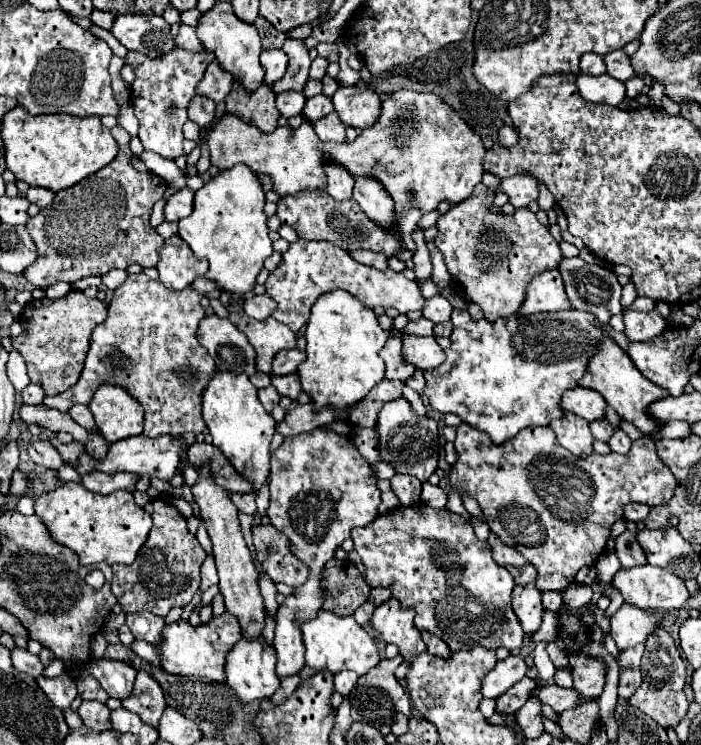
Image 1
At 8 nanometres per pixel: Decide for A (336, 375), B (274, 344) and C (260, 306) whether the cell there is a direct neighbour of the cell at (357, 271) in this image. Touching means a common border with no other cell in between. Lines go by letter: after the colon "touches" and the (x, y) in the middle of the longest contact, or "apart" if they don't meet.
A: touches (339, 289)
B: touches (284, 324)
C: touches (274, 302)

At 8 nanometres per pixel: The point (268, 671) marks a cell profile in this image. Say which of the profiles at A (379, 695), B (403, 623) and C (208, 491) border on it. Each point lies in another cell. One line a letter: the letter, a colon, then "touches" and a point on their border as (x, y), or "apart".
A: apart
B: apart
C: touches (252, 639)

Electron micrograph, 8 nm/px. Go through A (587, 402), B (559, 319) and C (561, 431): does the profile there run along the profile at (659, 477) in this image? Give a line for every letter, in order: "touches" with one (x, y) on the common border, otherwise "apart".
A: apart
B: touches (505, 441)
C: touches (566, 448)

